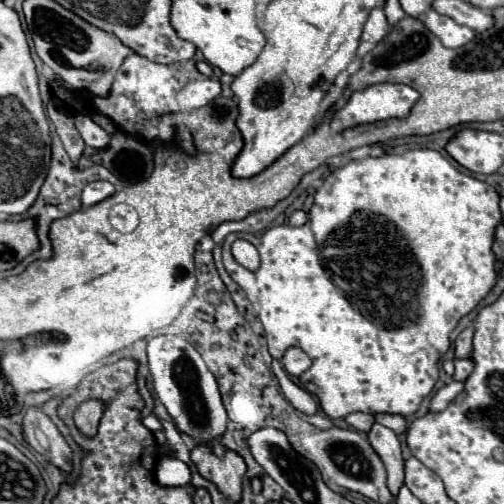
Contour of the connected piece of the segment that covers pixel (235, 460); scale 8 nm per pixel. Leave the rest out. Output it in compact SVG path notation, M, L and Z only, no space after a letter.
M197 445L191 453L191 461L197 465L199 473L213 481L227 497L233 501L241 499L241 481L247 465L239 453L225 449L219 457L213 453L213 445Z

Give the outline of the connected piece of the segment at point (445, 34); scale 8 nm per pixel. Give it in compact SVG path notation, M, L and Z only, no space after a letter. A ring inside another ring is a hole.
M433 9L427 11L425 27L427 27L431 33L435 33L445 47L461 47L461 45L469 43L469 41L475 37L475 31L471 31L469 27L457 25L451 17L439 15L439 13L433 11Z

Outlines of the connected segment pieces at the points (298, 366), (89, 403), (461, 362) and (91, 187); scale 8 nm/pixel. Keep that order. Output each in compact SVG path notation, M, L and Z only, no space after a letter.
M289 347L281 359L285 371L293 377L299 377L303 371L307 371L311 367L311 359L303 353L303 349L299 347Z
M87 399L85 403L79 405L75 411L75 425L85 437L95 437L99 427L99 421L103 417L107 403L101 399Z
M465 357L465 359L455 359L455 379L457 381L465 381L469 375L471 375L471 371L475 369L475 363L473 363L473 359L471 357Z
M93 181L83 189L81 203L83 203L83 207L91 207L91 205L111 197L113 193L115 193L115 187L109 181Z

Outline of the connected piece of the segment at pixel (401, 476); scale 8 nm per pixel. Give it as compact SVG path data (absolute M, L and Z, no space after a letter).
M375 423L369 431L369 443L373 445L375 453L381 457L385 469L387 469L387 487L393 495L399 493L399 489L405 483L405 467L403 467L403 457L401 457L401 443L397 435Z

